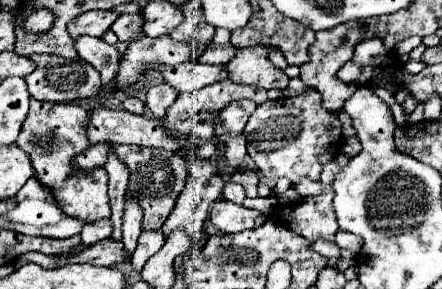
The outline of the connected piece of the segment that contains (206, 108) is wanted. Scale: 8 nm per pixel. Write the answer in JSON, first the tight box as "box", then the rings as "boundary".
{"box":[164,80,268,142],"boundary":[[[222,80],[222,82],[216,82],[216,84],[210,84],[210,86],[202,88],[196,94],[178,94],[176,102],[166,112],[164,126],[168,130],[172,130],[174,134],[186,134],[188,138],[192,138],[196,142],[206,142],[206,140],[210,140],[214,136],[214,124],[212,124],[214,114],[218,114],[232,100],[242,100],[242,98],[250,98],[256,104],[262,104],[262,102],[268,100],[267,90],[258,88],[258,86],[234,84],[232,80]]]}

